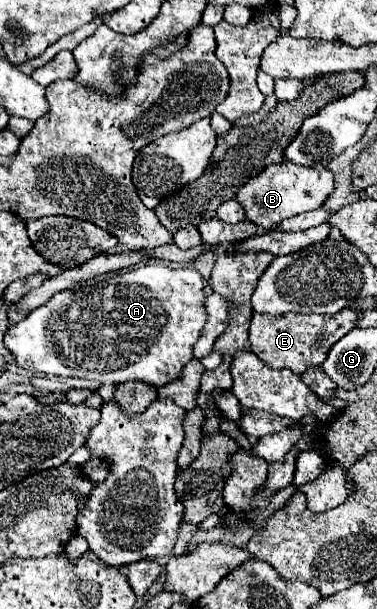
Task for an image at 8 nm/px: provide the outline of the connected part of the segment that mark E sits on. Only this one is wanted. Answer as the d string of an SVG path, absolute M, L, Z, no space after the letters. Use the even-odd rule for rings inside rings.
M343 307L343 311L337 311L335 315L263 315L263 313L253 313L251 327L249 327L249 343L251 351L259 355L267 365L273 369L291 369L297 375L303 375L309 367L317 367L325 361L327 351L355 327L355 319L359 319L359 311L353 307ZM323 333L325 341L321 347L315 345L315 337Z

